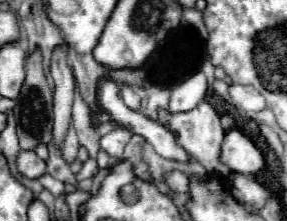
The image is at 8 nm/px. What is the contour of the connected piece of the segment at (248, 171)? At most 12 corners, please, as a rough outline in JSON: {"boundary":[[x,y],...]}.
{"boundary":[[237,128],[225,134],[223,162],[253,176],[265,166],[261,152]]}

